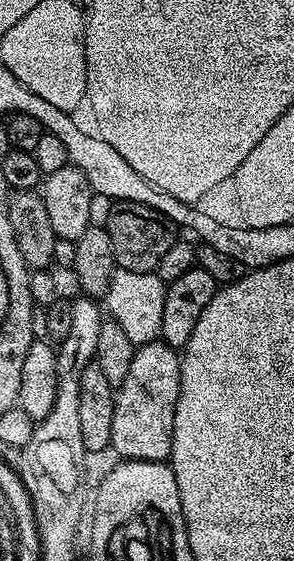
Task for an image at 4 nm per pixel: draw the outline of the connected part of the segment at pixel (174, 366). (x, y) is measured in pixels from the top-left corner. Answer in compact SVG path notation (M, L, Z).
M155 341L153 343L143 343L135 350L132 357L132 365L128 369L128 377L124 377L121 387L117 388L114 397L114 412L112 413L112 441L111 449L115 451L119 460L123 459L139 459L140 461L156 461L157 463L165 463L169 460L172 453L172 425L176 421L176 401L180 397L180 369L182 368L182 360L179 352L175 348L170 347L167 343Z

